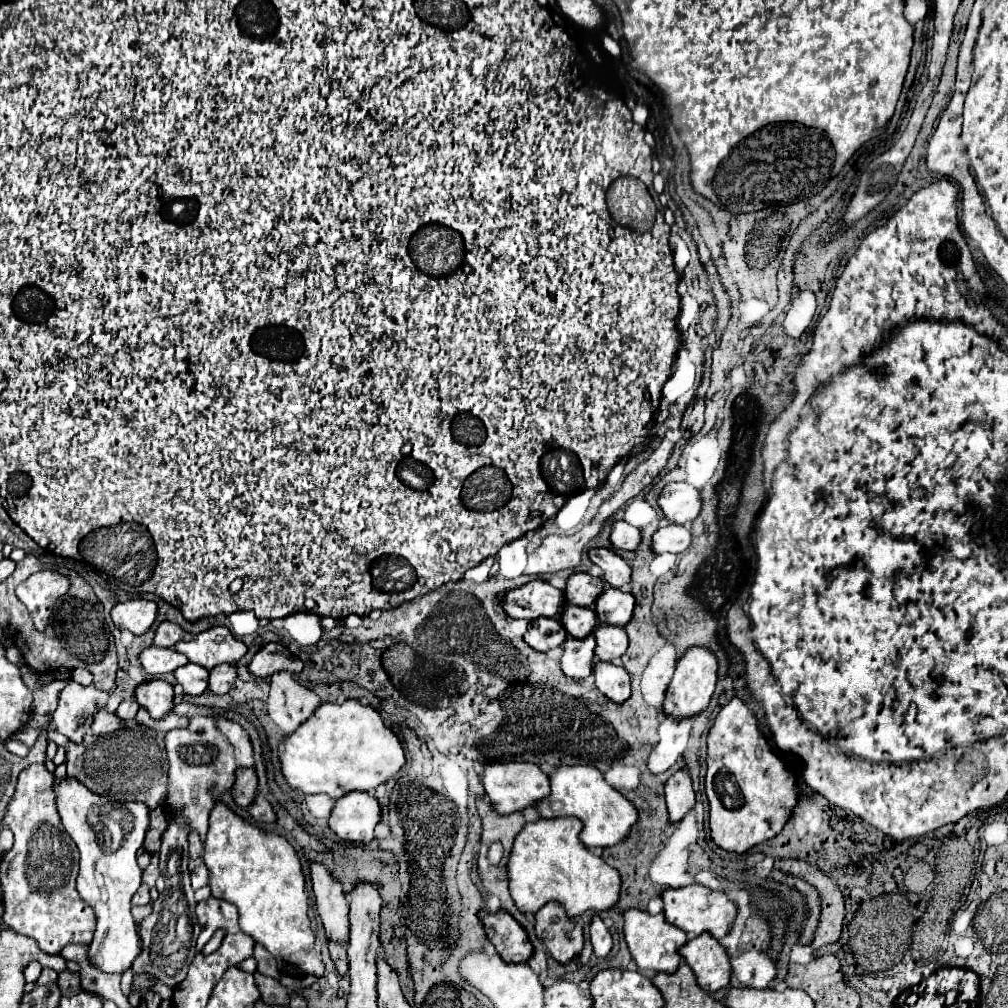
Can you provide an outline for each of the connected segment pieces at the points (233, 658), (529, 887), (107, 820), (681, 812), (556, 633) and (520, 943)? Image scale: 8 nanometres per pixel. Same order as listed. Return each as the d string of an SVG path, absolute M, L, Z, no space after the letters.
M211 627L199 633L193 641L181 641L175 645L191 663L211 669L221 663L237 663L245 653L245 643L237 641L227 627Z
M573 817L539 819L527 823L515 839L509 871L511 897L523 913L535 915L545 903L559 901L571 919L581 917L585 911L601 913L617 905L621 895L621 877L601 857L595 857L579 839L581 821Z
M67 777L53 781L53 791L61 821L81 853L77 891L97 917L95 937L89 945L89 963L103 973L123 975L131 969L133 959L141 955L141 937L131 915L131 897L141 885L137 849L143 845L149 827L149 809L145 803L117 803L95 795L77 779Z
M683 767L675 771L667 783L665 783L665 799L667 799L667 809L669 809L669 819L681 821L689 807L695 803L695 793L693 793L693 781L689 775L689 769Z
M539 617L529 623L529 631L523 635L525 643L537 651L549 651L553 647L561 647L567 639L567 631L559 619Z
M505 911L481 913L481 921L487 929L487 939L495 945L505 963L527 963L533 957L533 945L527 931Z

